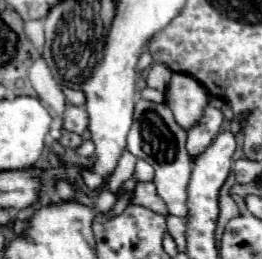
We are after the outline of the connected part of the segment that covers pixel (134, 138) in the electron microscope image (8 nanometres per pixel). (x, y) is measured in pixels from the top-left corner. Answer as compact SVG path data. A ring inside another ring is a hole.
M138 100L134 108L134 124L128 134L128 146L126 146L136 158L146 160L154 166L156 176L154 184L158 188L158 194L166 200L168 212L180 218L188 216L188 178L192 172L192 162L186 152L186 132L176 124L172 112L166 104L154 104L148 100Z

